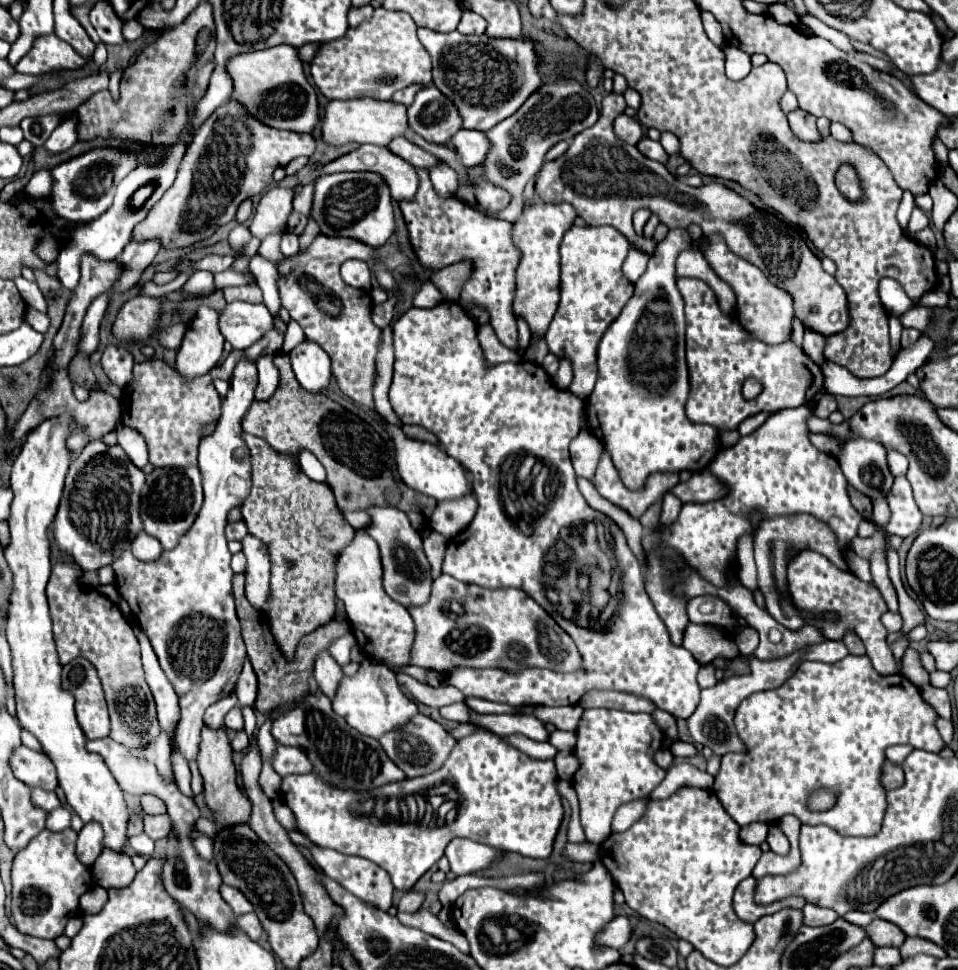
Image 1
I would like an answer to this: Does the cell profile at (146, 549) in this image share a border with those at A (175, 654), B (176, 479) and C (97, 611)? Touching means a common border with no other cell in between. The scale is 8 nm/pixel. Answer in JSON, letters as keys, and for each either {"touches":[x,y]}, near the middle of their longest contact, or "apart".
{"A":{"touches":[144,561]},"B":{"touches":[154,538]},"C":"apart"}

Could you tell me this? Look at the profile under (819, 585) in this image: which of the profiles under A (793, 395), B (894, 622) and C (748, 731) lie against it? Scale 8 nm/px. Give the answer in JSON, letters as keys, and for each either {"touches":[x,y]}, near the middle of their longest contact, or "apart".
{"A":"apart","B":{"touches":[882,622]},"C":{"touches":[872,665]}}

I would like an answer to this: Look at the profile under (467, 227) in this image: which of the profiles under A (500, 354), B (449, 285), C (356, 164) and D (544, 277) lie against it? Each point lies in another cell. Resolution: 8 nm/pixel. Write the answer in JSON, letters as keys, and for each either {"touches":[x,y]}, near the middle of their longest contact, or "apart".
{"A":{"touches":[499,339]},"B":{"touches":[466,280]},"C":{"touches":[418,188]},"D":{"touches":[516,268]}}

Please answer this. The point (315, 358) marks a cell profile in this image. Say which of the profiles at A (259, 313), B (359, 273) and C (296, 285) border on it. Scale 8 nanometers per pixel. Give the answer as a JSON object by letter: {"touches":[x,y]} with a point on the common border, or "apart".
{"A":"apart","B":"apart","C":{"touches":[324,351]}}

